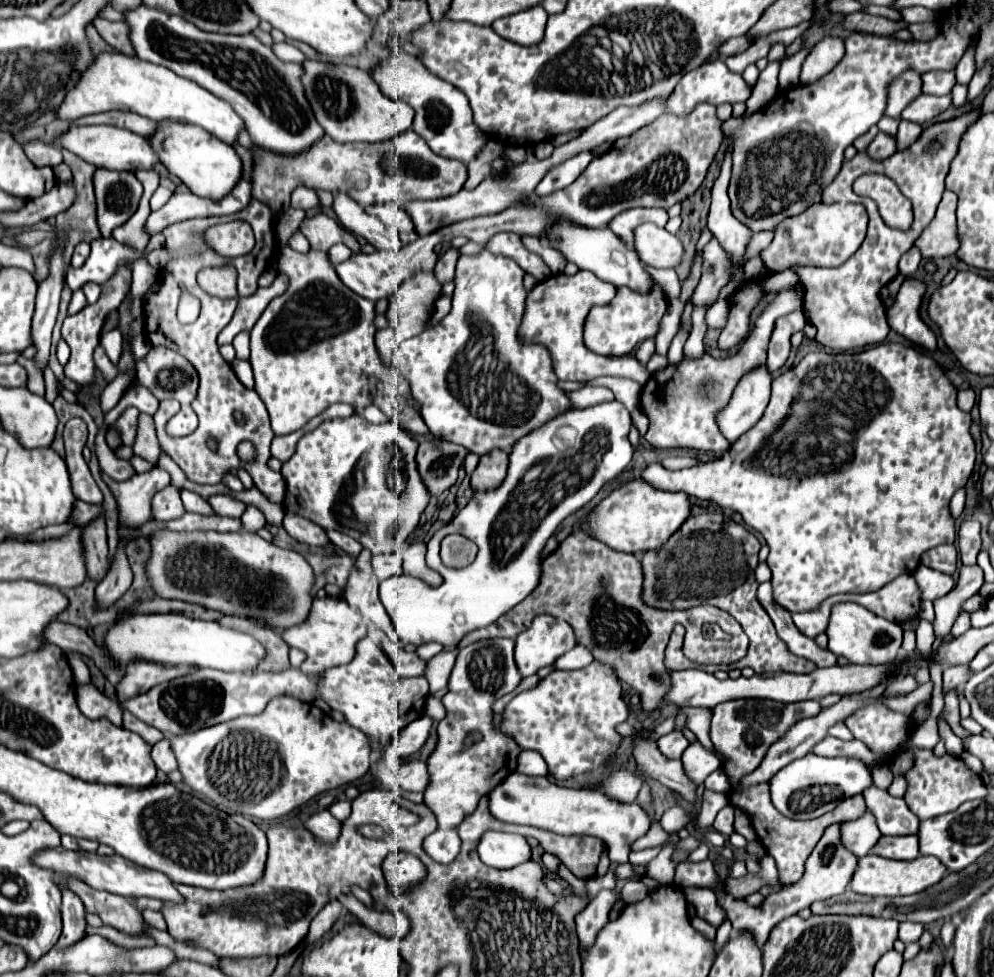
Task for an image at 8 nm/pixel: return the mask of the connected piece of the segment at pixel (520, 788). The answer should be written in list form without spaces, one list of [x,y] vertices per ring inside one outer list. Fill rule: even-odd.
[[[513,772],[505,782],[497,784],[489,794],[489,812],[501,822],[513,824],[529,824],[545,830],[553,830],[557,834],[589,834],[605,840],[609,844],[611,862],[625,864],[631,852],[631,844],[645,836],[651,818],[639,804],[621,804],[611,800],[607,794],[597,790],[575,790],[563,788],[541,776],[527,776],[521,772]]]

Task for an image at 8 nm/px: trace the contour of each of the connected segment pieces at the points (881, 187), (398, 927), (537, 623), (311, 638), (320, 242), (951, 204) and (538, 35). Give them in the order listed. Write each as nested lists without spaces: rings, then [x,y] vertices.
[[[865,174],[857,178],[853,190],[859,196],[869,196],[877,202],[879,214],[885,224],[897,230],[907,230],[911,226],[912,204],[901,194],[901,190],[881,174]]]
[[[343,896],[341,904],[355,914],[367,928],[373,932],[393,938],[393,940],[403,940],[411,932],[411,920],[403,912],[377,912],[361,904],[355,896]]]
[[[537,616],[533,624],[515,638],[515,662],[523,676],[555,664],[557,658],[577,646],[573,628],[553,616]]]
[[[327,596],[325,600],[313,602],[305,622],[287,628],[281,636],[285,636],[285,642],[289,642],[289,646],[295,646],[307,654],[307,660],[301,664],[301,670],[305,670],[305,674],[321,674],[321,670],[349,664],[355,656],[357,642],[365,636],[365,632],[367,620],[357,610],[353,610],[343,598]]]
[[[317,214],[313,218],[305,218],[305,238],[311,244],[311,250],[329,250],[333,244],[345,244],[351,248],[351,252],[359,252],[357,238],[347,232],[337,220]]]
[[[945,190],[933,222],[923,230],[923,234],[915,242],[923,258],[945,258],[953,256],[959,250],[961,240],[957,236],[955,210],[957,210],[957,196],[951,190]]]
[[[535,6],[533,10],[525,10],[521,14],[511,14],[509,18],[501,18],[493,22],[493,30],[503,38],[521,44],[521,46],[535,46],[545,36],[545,24],[549,14],[543,6]]]

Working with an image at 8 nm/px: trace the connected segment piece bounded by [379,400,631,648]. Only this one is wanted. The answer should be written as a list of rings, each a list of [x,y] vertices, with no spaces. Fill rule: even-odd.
[[[613,400],[585,410],[573,408],[561,414],[561,418],[555,418],[553,422],[541,426],[541,430],[535,430],[533,434],[521,438],[509,454],[509,472],[503,486],[489,492],[477,492],[469,500],[469,504],[429,540],[427,564],[443,576],[443,584],[439,588],[431,588],[425,582],[411,576],[391,576],[379,584],[379,598],[391,616],[399,640],[415,646],[425,642],[439,642],[447,648],[455,648],[465,634],[493,624],[497,618],[501,618],[519,602],[523,602],[541,582],[541,568],[543,568],[541,554],[555,528],[569,514],[583,508],[603,488],[603,484],[617,478],[631,462],[631,444],[627,438],[629,428],[631,428],[629,412],[625,410],[625,406],[621,406],[621,402]],[[563,426],[575,430],[575,438],[569,442],[567,448],[559,448],[553,442],[555,432]],[[447,534],[461,534],[477,544],[479,548],[477,558],[469,566],[449,568],[441,562],[439,544]]]

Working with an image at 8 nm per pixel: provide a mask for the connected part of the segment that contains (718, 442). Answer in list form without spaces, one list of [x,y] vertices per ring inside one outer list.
[[[785,288],[757,318],[749,338],[743,342],[737,354],[725,360],[705,354],[699,360],[681,360],[677,366],[667,366],[665,370],[653,374],[641,392],[641,408],[651,420],[645,440],[653,448],[695,448],[717,454],[727,452],[731,442],[717,430],[715,414],[727,405],[740,379],[753,368],[766,363],[767,344],[775,320],[797,308],[801,308],[801,302],[795,288]]]

